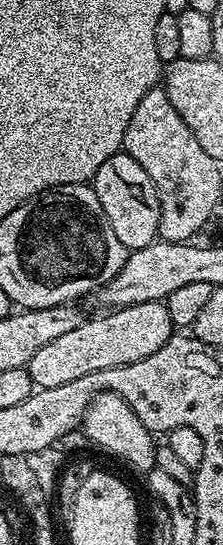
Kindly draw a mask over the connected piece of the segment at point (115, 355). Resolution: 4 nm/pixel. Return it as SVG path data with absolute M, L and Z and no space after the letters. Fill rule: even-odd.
M163 301L137 303L102 315L104 317L95 317L92 321L91 318L85 319L81 327L53 339L53 343L41 347L41 351L33 355L25 368L36 390L61 387L90 373L137 363L137 359L145 359L145 355L161 351L173 335L169 311Z

